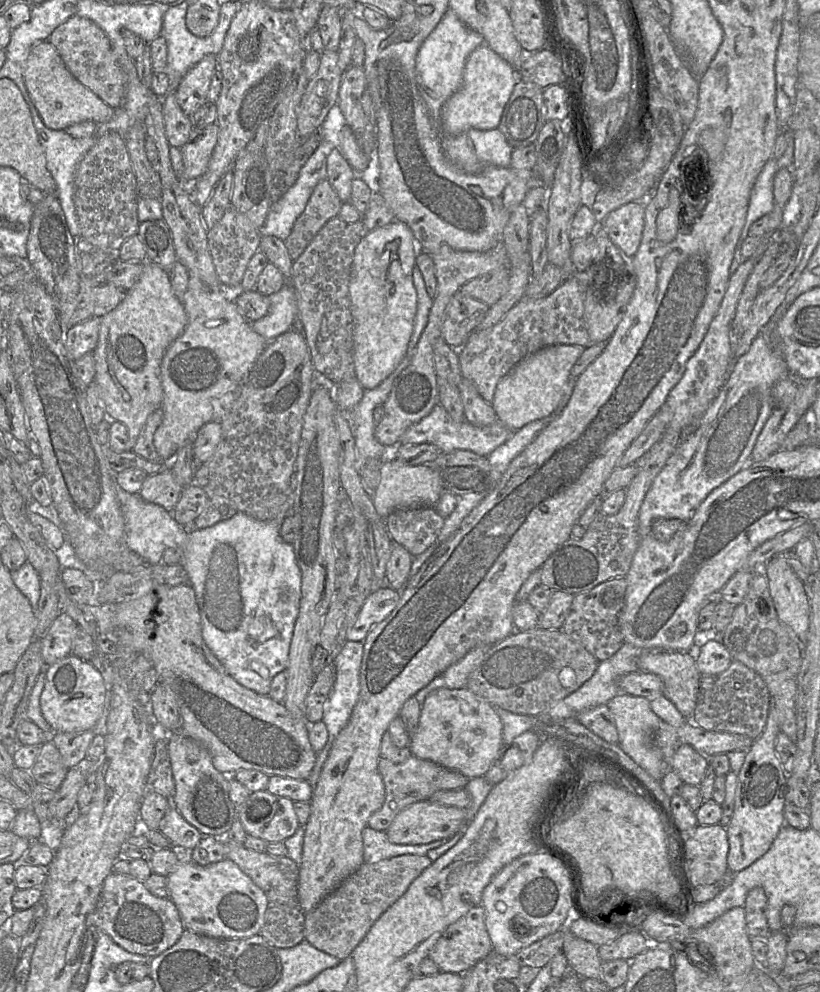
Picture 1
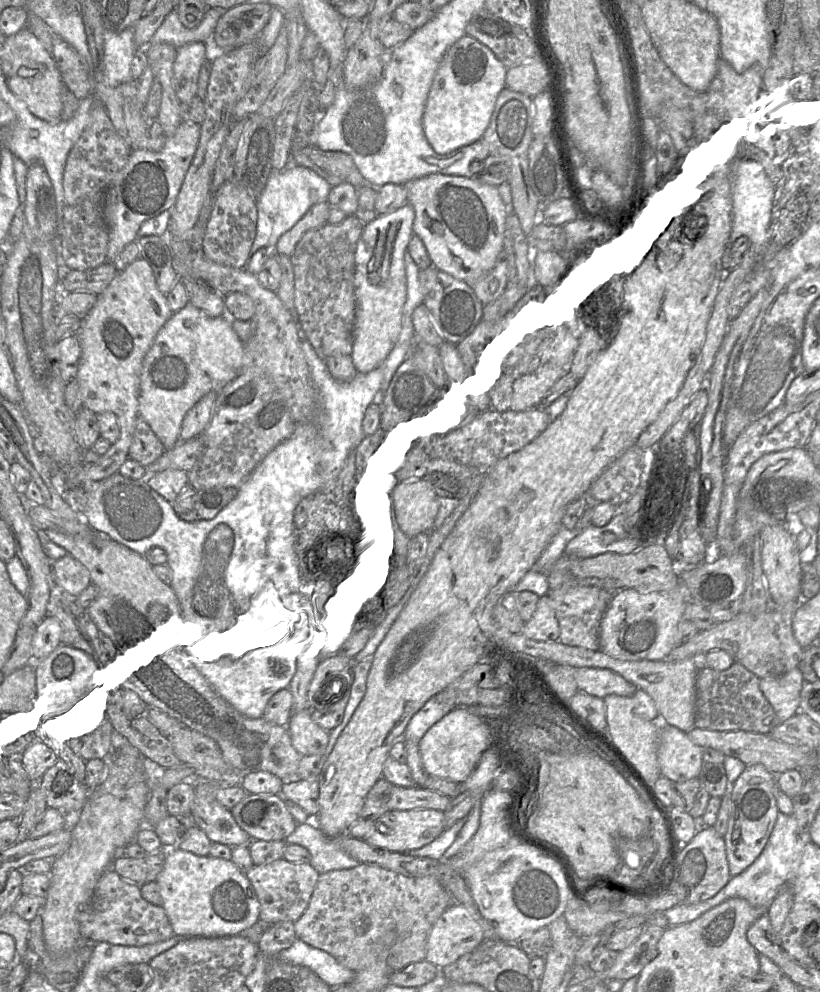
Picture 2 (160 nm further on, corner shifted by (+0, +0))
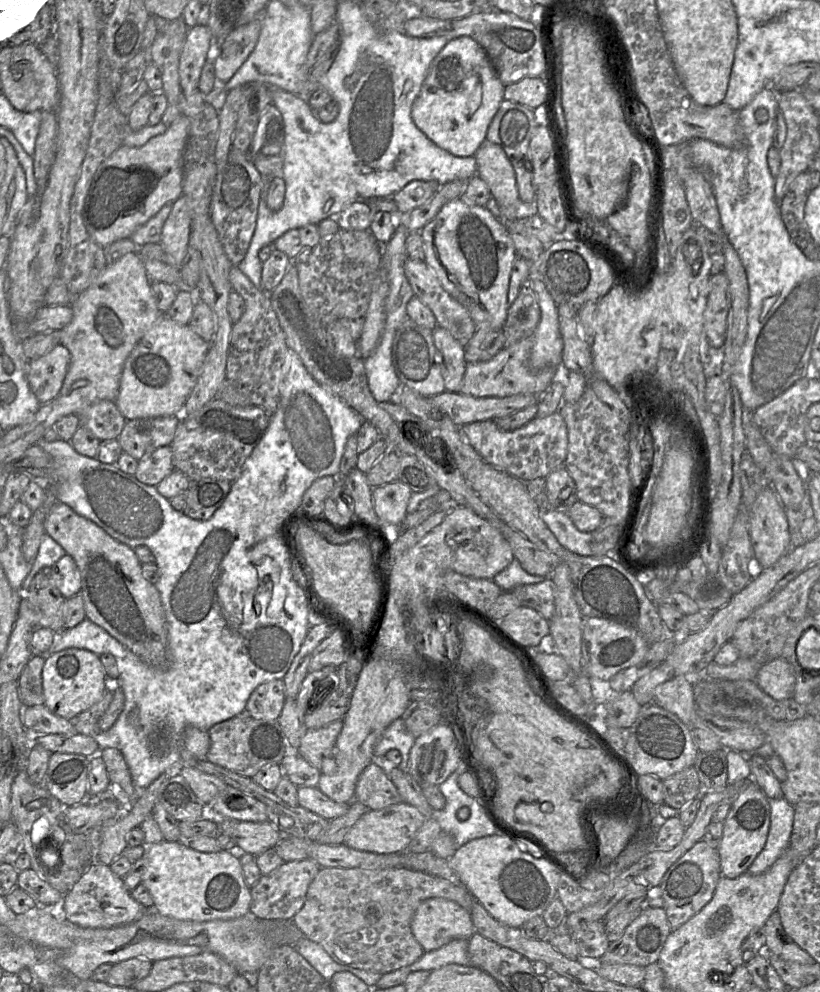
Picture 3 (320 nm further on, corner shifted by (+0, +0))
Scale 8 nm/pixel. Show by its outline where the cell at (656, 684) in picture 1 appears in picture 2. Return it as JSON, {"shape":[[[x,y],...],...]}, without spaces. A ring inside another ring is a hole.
{"shape":[[[576,668],[575,680],[578,690],[602,699],[611,694],[632,697],[637,690],[621,675],[603,668]]]}

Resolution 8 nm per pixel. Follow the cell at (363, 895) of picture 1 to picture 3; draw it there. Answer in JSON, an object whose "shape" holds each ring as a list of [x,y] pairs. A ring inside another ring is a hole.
{"shape":[[[322,867],[310,883],[305,903],[292,918],[292,923],[305,938],[322,946],[337,963],[384,975],[413,964],[423,955],[424,950],[412,933],[411,921],[420,903],[429,898],[454,901],[469,912],[475,901],[462,884],[407,868]]]}

